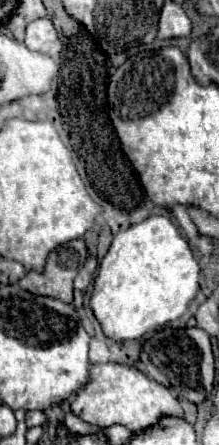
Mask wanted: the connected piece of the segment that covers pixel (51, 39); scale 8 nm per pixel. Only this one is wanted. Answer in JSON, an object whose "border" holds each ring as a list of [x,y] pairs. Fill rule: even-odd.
{"border":[[[40,18],[34,20],[28,28],[26,28],[26,46],[34,52],[42,52],[42,54],[50,54],[50,56],[60,56],[62,50],[62,42],[52,26],[50,18]]]}

